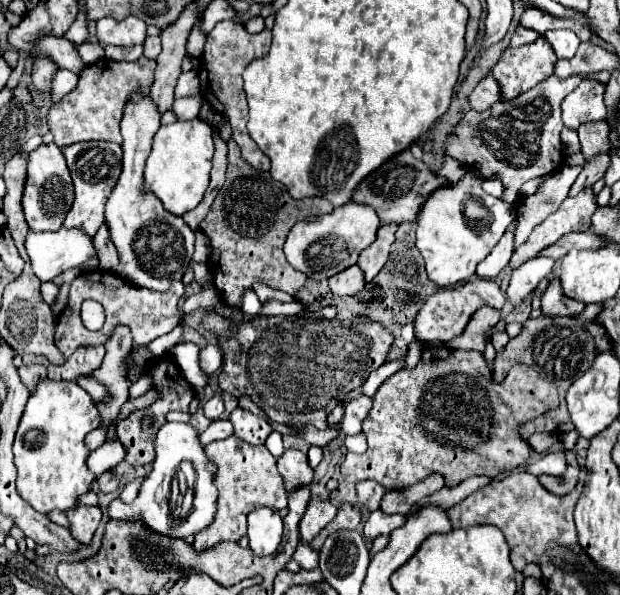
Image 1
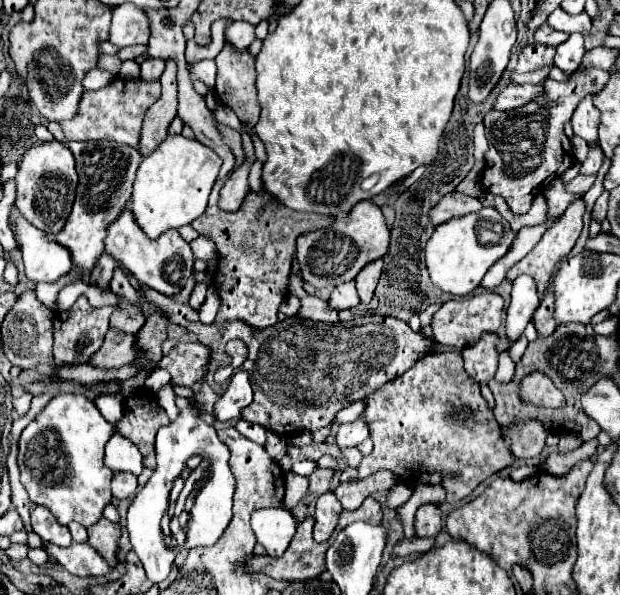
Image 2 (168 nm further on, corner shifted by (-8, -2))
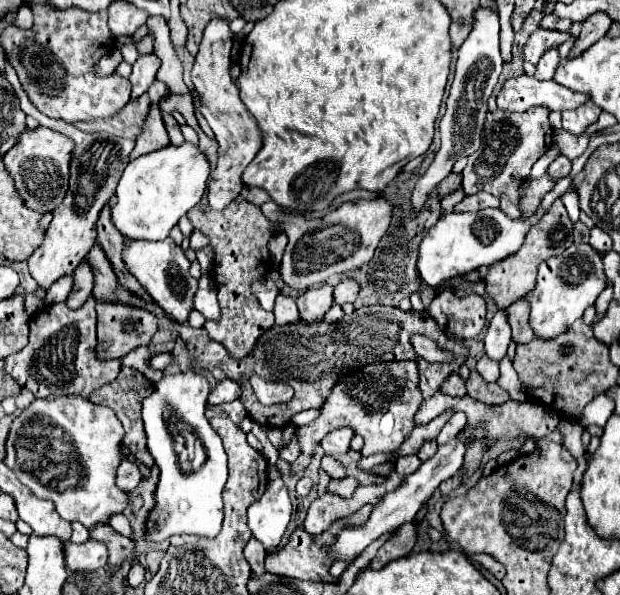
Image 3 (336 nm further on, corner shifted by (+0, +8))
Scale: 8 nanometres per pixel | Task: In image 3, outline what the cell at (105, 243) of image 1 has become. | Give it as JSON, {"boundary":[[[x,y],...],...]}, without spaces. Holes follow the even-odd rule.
{"boundary":[[[82,261],[74,271],[74,287],[66,299],[66,305],[70,309],[80,309],[80,305],[84,305],[84,301],[90,297],[92,287],[94,287],[92,269],[86,261]]]}

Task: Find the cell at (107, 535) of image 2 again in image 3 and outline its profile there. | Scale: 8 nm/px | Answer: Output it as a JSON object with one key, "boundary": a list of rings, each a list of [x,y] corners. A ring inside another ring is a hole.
{"boundary":[[[96,525],[96,527],[92,529],[90,537],[96,539],[96,541],[102,541],[102,543],[108,547],[108,555],[110,555],[108,563],[110,563],[110,565],[120,567],[124,561],[132,559],[134,553],[136,553],[134,543],[132,543],[130,539],[122,537],[120,533],[116,533],[110,525]]]}

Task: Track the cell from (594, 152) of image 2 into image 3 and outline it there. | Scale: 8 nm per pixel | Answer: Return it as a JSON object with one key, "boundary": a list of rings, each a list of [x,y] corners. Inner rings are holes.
{"boundary":[[[560,155],[558,159],[554,159],[554,161],[548,165],[548,171],[546,171],[546,173],[558,181],[558,179],[562,179],[562,177],[568,177],[568,175],[570,175],[570,169],[572,169],[572,167],[570,167],[570,159],[564,157],[564,155]]]}

